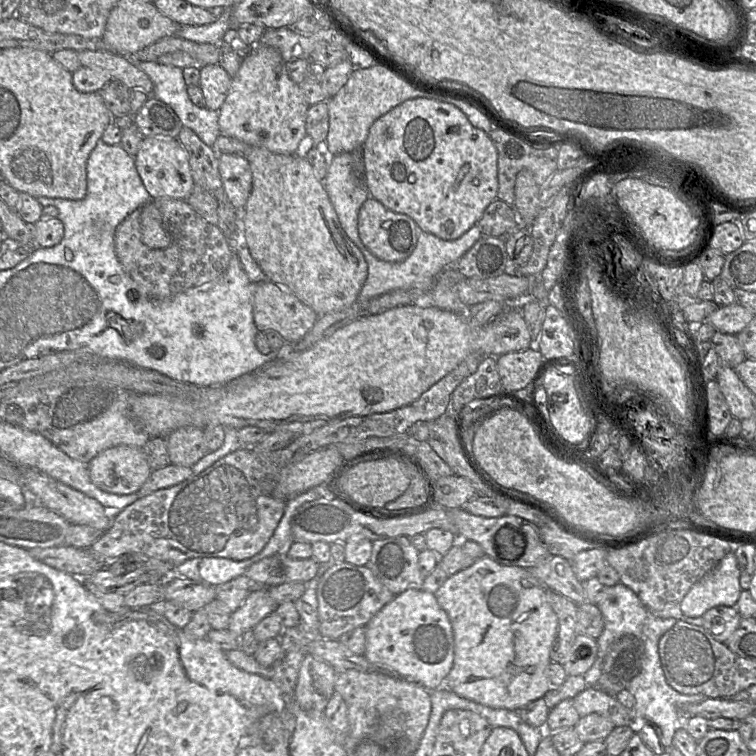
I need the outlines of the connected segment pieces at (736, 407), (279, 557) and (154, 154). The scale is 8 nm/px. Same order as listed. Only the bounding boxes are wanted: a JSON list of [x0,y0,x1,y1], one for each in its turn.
[[715,363,755,420],[245,552,320,586],[134,137,195,200]]

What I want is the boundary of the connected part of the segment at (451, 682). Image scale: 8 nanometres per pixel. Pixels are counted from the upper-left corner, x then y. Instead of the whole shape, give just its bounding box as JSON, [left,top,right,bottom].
[434,556,558,711]

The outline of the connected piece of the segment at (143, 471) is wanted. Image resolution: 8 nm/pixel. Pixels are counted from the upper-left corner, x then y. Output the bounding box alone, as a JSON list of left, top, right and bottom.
[88,445,152,494]

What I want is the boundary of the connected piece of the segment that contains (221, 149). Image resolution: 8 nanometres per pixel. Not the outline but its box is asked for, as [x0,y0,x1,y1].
[213,134,367,316]

